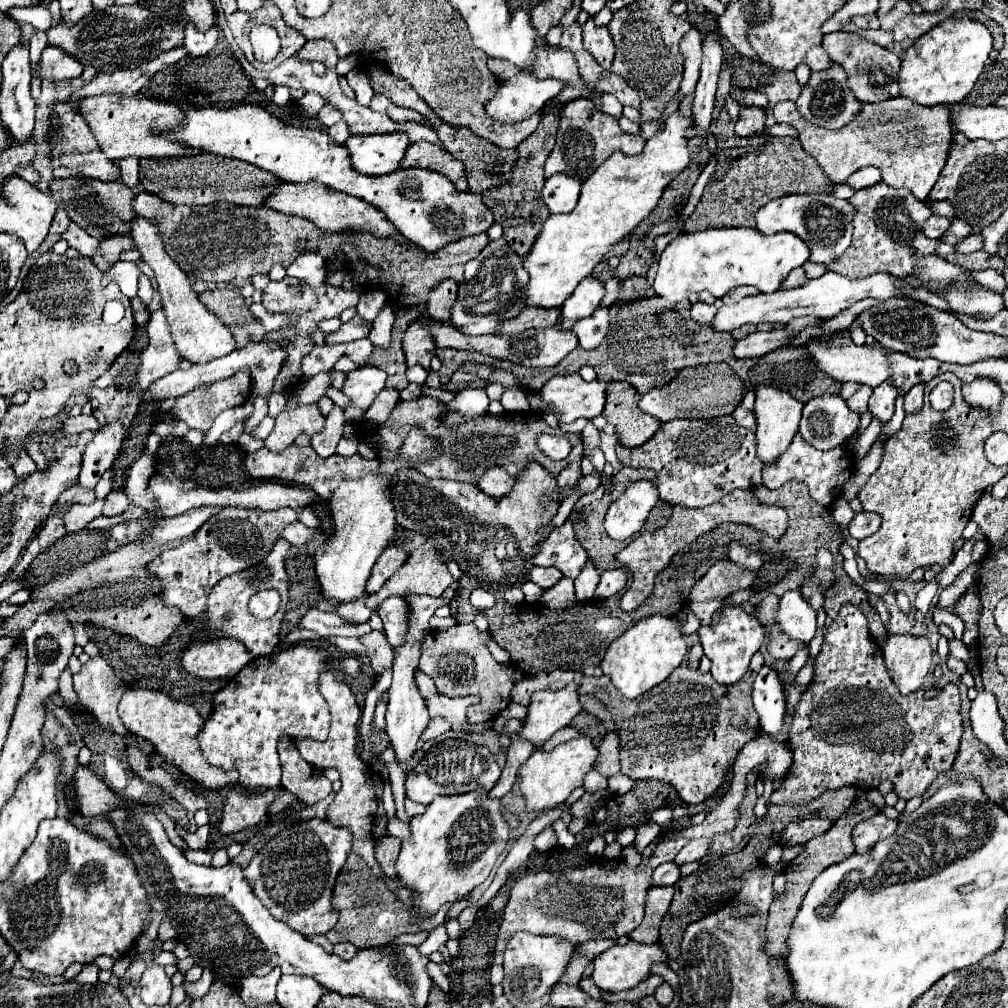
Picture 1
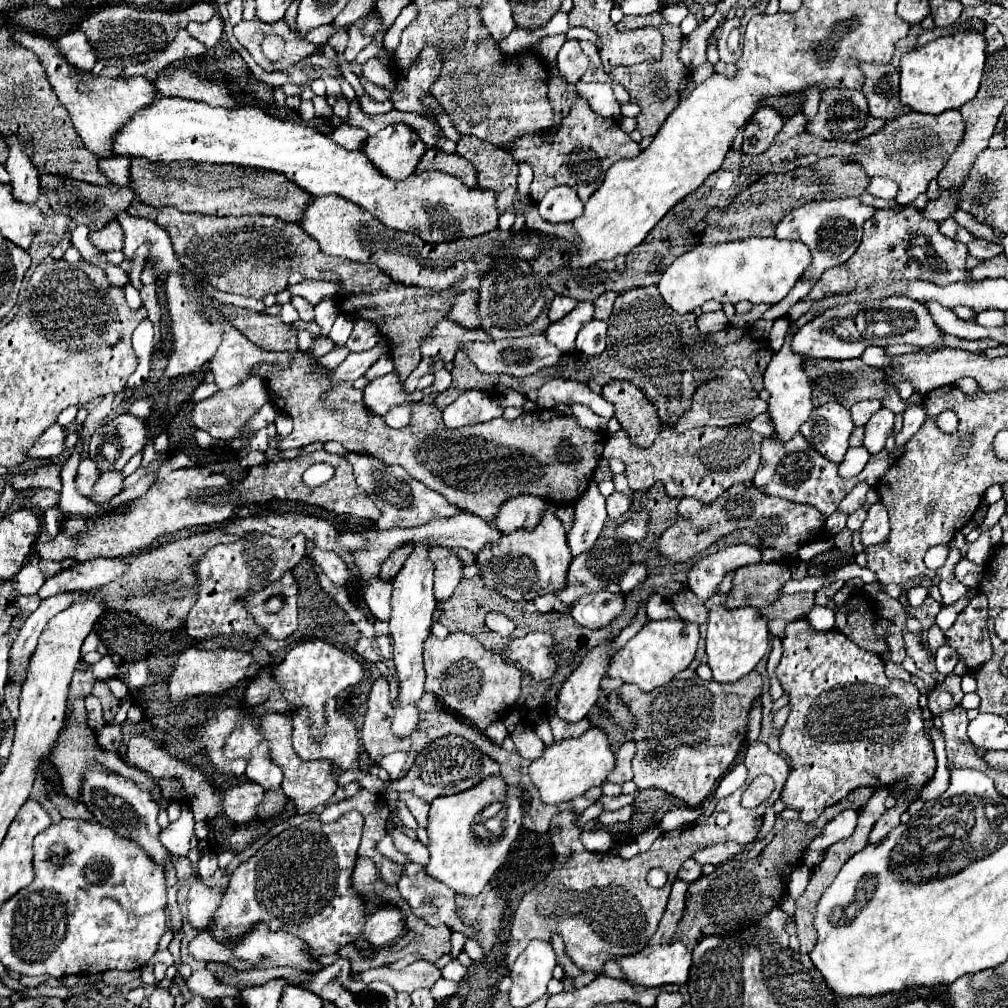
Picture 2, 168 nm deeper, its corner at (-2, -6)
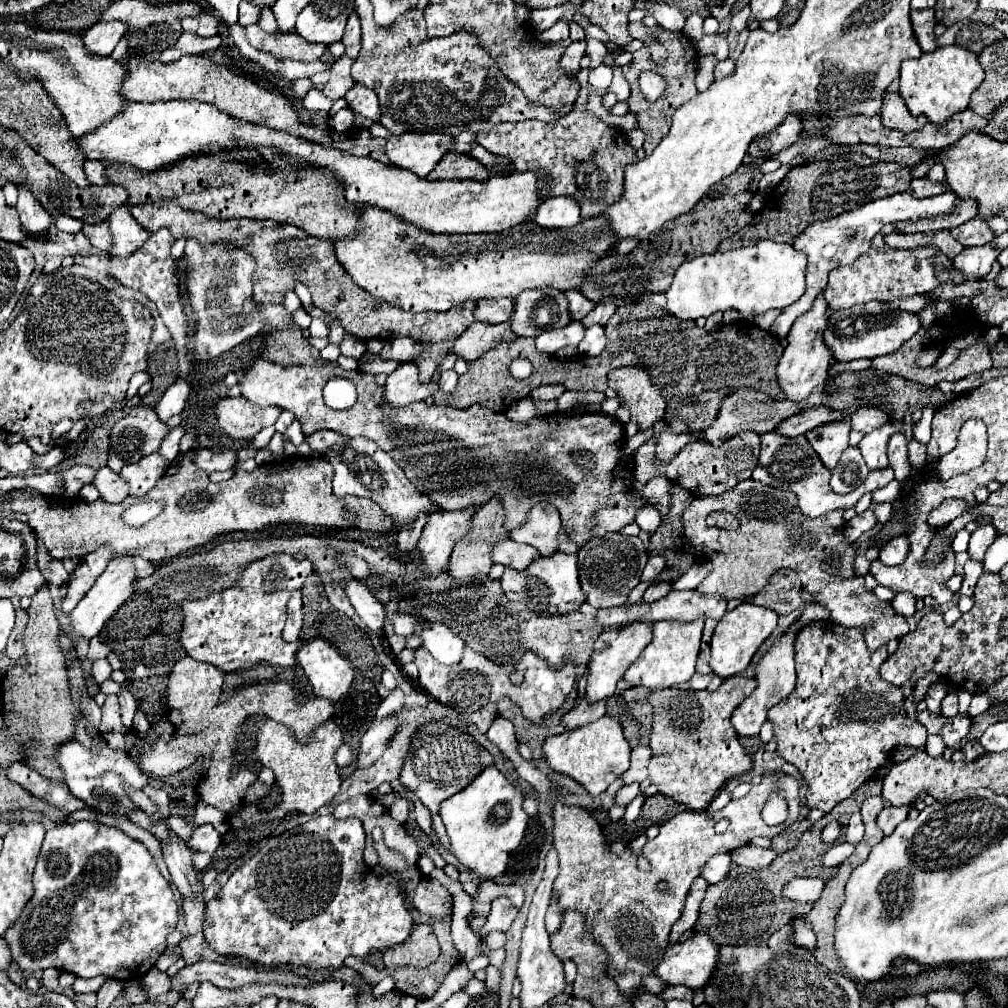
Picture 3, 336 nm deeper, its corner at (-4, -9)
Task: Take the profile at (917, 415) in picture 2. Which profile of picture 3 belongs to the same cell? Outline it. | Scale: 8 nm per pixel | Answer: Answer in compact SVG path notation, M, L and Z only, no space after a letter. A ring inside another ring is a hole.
M899 432L889 440L889 466L895 470L895 478L903 482L911 474L911 464L907 458L907 436Z

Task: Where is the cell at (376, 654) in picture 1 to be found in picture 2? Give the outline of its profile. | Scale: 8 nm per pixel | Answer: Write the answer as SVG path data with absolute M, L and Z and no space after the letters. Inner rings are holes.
M385 677L375 679L367 701L367 715L361 729L361 741L371 761L379 761L381 757L393 751L409 751L412 741L410 737L397 737L391 731L393 723L393 705L389 701L389 683Z

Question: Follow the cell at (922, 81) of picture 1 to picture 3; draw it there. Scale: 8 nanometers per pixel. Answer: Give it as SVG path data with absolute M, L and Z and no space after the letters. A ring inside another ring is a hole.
M953 44L935 48L933 52L927 52L915 60L903 60L899 94L903 96L913 116L925 114L931 122L943 124L947 122L947 118L967 108L971 94L979 88L981 82L983 82L983 68L979 64L979 56L973 54L971 50Z

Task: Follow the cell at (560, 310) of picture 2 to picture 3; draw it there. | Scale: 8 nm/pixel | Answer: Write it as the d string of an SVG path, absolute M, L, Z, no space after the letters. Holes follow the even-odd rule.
M575 290L565 292L565 296L567 296L567 302L569 302L569 316L571 316L571 320L583 320L595 308L595 304L591 304L591 300L587 300L585 296L581 296Z

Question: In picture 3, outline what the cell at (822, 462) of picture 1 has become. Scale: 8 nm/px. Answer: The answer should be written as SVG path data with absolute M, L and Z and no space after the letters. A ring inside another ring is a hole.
M767 432L761 436L761 456L759 456L759 464L753 470L753 480L765 484L765 486L773 486L779 490L791 490L797 496L797 508L809 516L809 518L817 518L823 516L831 510L849 510L857 504L857 500L865 494L865 492L873 492L877 488L887 486L893 480L893 470L881 468L881 470L873 470L869 472L867 480L855 488L849 494L835 494L829 488L829 478L831 472L823 466L823 462L819 460L819 456L815 454L815 450L811 448L809 440L801 434L795 438L787 438L787 436L779 436L775 432Z

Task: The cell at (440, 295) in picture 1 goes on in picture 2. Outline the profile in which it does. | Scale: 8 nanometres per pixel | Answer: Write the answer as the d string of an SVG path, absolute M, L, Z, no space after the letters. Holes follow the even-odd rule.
M465 291L461 295L457 295L451 313L449 313L451 321L457 321L463 327L477 327L479 325L479 313L477 313L477 291Z

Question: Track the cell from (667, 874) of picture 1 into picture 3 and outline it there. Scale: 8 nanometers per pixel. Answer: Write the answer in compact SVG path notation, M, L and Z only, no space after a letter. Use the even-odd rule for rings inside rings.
M717 854L705 862L705 866L701 868L701 878L705 878L709 884L717 884L727 874L729 864L731 864L729 854Z

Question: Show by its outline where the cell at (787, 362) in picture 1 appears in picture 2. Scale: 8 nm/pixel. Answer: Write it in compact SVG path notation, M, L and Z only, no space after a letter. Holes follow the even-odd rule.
M807 359L805 371L813 381L813 405L825 405L829 401L837 401L845 405L847 409L853 407L857 401L863 399L879 399L883 401L885 393L897 391L895 385L889 385L887 381L881 381L881 373L875 367L865 365L861 359L849 359L849 361L833 361L833 359Z

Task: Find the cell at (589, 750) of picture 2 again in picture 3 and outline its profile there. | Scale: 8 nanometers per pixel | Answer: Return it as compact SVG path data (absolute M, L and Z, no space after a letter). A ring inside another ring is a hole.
M609 716L599 718L595 724L589 724L587 728L575 728L575 730L567 730L563 734L551 736L543 744L543 756L547 766L553 772L573 778L591 796L599 796L601 792L605 792L607 786L629 768L629 754L631 754L631 748L623 738L621 724Z

